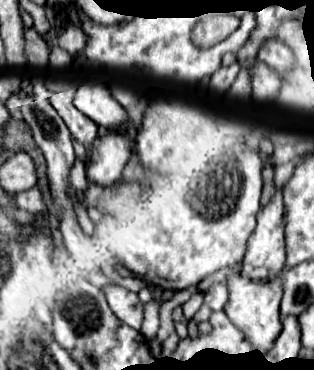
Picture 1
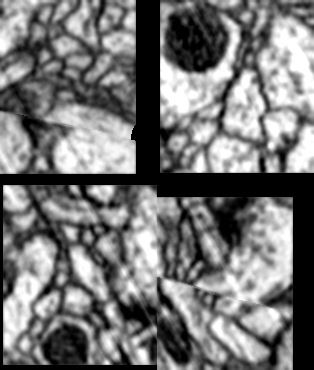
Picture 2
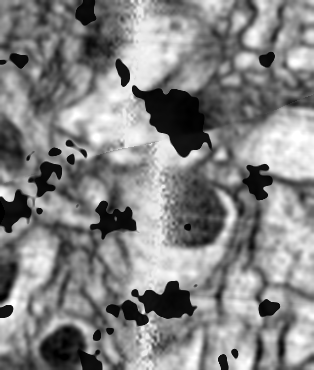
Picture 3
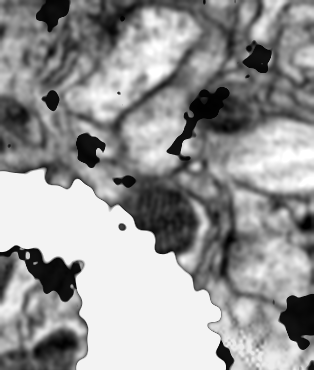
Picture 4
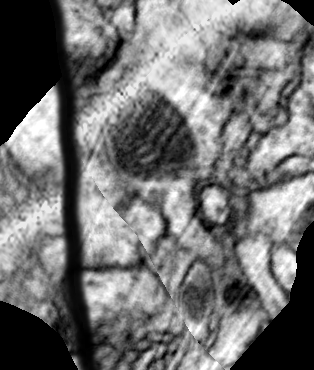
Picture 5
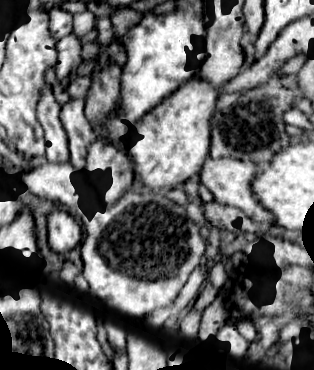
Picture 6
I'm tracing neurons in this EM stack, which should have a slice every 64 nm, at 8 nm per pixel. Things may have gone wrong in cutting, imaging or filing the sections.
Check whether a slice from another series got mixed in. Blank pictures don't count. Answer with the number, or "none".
none

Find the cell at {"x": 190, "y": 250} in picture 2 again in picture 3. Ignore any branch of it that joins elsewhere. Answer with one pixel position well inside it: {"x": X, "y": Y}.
{"x": 49, "y": 44}

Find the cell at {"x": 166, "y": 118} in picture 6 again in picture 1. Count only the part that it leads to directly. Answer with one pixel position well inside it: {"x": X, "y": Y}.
{"x": 178, "y": 129}

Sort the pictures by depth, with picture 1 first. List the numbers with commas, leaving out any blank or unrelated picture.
1, 2, 3, 4, 5, 6

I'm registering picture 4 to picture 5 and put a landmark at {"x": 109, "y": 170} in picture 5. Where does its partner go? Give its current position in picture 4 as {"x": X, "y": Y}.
{"x": 157, "y": 166}

